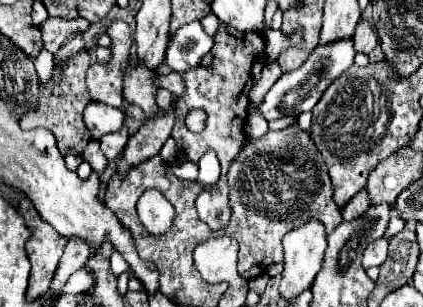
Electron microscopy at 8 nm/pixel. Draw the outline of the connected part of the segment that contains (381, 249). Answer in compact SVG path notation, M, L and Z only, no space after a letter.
M385 238L369 244L369 248L365 248L365 252L363 252L363 268L381 266L387 258L387 248L389 248L389 242Z

